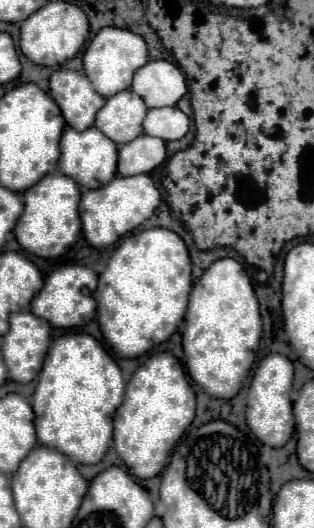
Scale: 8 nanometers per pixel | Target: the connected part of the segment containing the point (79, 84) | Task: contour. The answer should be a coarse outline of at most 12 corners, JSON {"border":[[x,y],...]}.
{"border":[[52,73],[50,95],[76,131],[92,127],[104,97],[84,73]]}

